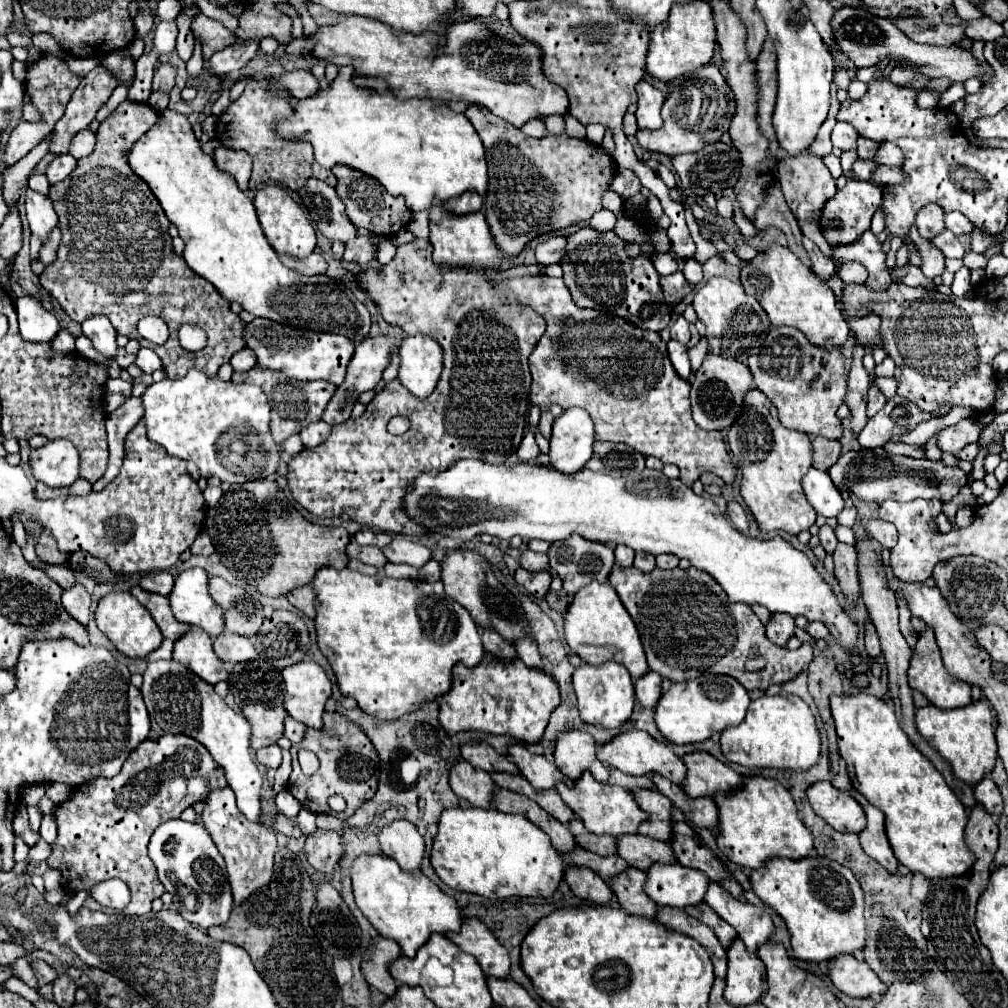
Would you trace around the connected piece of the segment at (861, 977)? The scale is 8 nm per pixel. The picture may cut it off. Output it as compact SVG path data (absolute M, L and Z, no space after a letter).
M851 954L837 956L833 962L829 962L829 978L837 990L845 992L851 998L881 996L887 990L887 986L867 966L867 962Z

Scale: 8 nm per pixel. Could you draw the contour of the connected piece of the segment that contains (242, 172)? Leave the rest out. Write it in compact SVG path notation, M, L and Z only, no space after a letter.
M215 142L213 160L219 170L231 174L237 180L241 190L247 190L249 176L251 176L251 156L247 152L243 152L243 150L235 152L235 150L229 150L223 144Z

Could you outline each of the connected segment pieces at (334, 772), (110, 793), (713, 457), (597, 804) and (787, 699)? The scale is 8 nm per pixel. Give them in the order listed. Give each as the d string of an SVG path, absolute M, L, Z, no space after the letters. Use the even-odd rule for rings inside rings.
M325 712L323 714L323 728L315 730L315 728L307 728L305 738L299 744L291 746L291 756L293 756L293 772L289 776L287 788L289 792L299 800L299 804L315 814L331 814L339 820L347 820L349 816L355 814L355 810L367 802L369 798L373 798L373 794L377 792L377 774L379 774L379 758L377 758L377 750L371 746L369 736L365 736L365 732L361 732L361 728L355 722L349 722L343 714L339 712ZM301 748L313 750L321 762L319 770L313 776L305 776L301 772L301 768L297 766L297 752ZM339 794L345 798L347 808L343 812L333 812L327 804L327 800Z
M163 734L159 740L145 740L141 742L133 754L127 758L123 764L121 772L113 778L97 778L93 782L87 782L85 786L77 786L71 794L71 798L55 810L57 818L57 840L51 844L53 854L49 856L47 864L51 868L61 870L63 874L63 888L67 888L69 894L77 890L91 890L95 884L111 878L123 880L129 890L131 890L131 902L123 910L115 908L105 908L99 902L95 902L93 896L87 896L83 902L85 908L89 910L101 910L105 914L149 914L151 912L151 902L159 898L165 888L161 886L155 866L151 858L147 856L147 844L155 828L171 818L179 818L179 814L189 808L191 804L199 802L205 798L209 792L209 784L213 788L225 788L225 774L217 762L209 756L209 750L197 742L191 736L185 734Z
M545 274L539 276L523 276L503 280L495 286L497 290L507 290L517 296L519 306L531 308L541 314L547 322L547 330L537 342L535 350L529 356L529 366L533 374L531 384L531 404L541 410L551 408L553 404L561 408L585 408L595 424L595 438L609 442L623 442L633 446L643 456L655 456L665 464L675 464L681 470L681 482L685 486L693 486L695 480L703 472L713 472L723 478L725 484L735 480L735 466L727 454L721 432L701 430L691 418L689 406L689 382L681 380L671 366L667 344L661 340L657 332L647 332L631 322L625 322L619 316L605 314L599 310L577 308L571 300L571 294L563 282L563 278L549 278Z
M583 772L583 776L575 782L573 788L567 788L563 782L559 782L557 790L563 802L583 820L585 828L593 834L609 834L615 838L621 834L633 834L649 818L649 814L645 814L645 810L637 806L633 792L619 788L619 786L601 784L589 772Z
M761 696L747 708L747 716L739 726L721 732L721 750L729 762L747 768L779 768L779 770L809 770L821 758L821 738L815 716L799 696Z

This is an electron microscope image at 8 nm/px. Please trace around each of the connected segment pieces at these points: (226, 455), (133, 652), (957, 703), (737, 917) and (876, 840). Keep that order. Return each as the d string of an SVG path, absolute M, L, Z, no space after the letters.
M189 370L185 378L163 378L147 386L141 396L145 408L147 438L161 444L171 456L197 464L203 478L219 478L241 484L251 478L267 478L277 472L279 444L269 434L269 402L253 384L233 384L209 378L201 370Z
M111 592L97 606L97 626L99 630L115 644L115 648L129 658L145 658L153 650L157 650L163 642L161 630L151 618L151 614L133 598L131 592Z
M927 628L919 636L919 642L915 646L915 652L913 652L913 658L911 658L911 666L909 666L909 686L915 688L915 690L919 690L919 692L923 692L929 698L929 702L935 704L937 708L951 710L951 708L969 706L973 702L973 698L971 698L971 686L967 682L963 682L963 680L953 678L945 670L939 646L935 642L935 634L933 634L931 628Z
M717 882L709 884L709 890L705 894L705 902L725 922L729 922L737 930L739 938L743 940L743 944L747 946L747 950L751 954L757 954L757 948L771 940L775 926L773 926L771 916L763 908L757 908L745 900L733 898Z
M849 788L851 796L857 798L857 802L861 804L861 808L865 810L867 814L867 826L865 830L859 834L861 838L861 846L863 850L873 858L877 860L883 868L887 868L889 872L895 872L899 862L891 850L891 844L887 842L887 834L885 834L885 816L881 810L877 810L875 806L871 806L865 796L861 796L855 788Z

